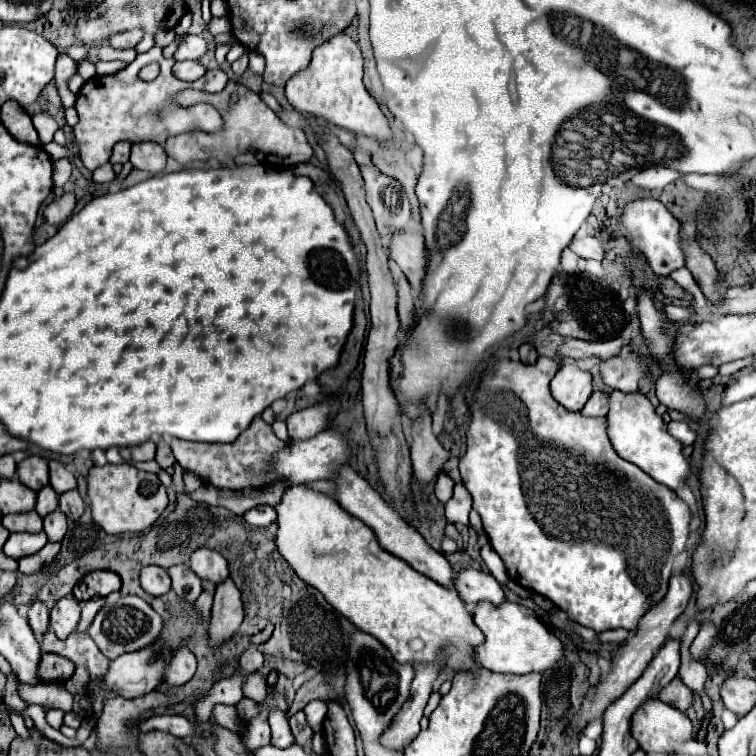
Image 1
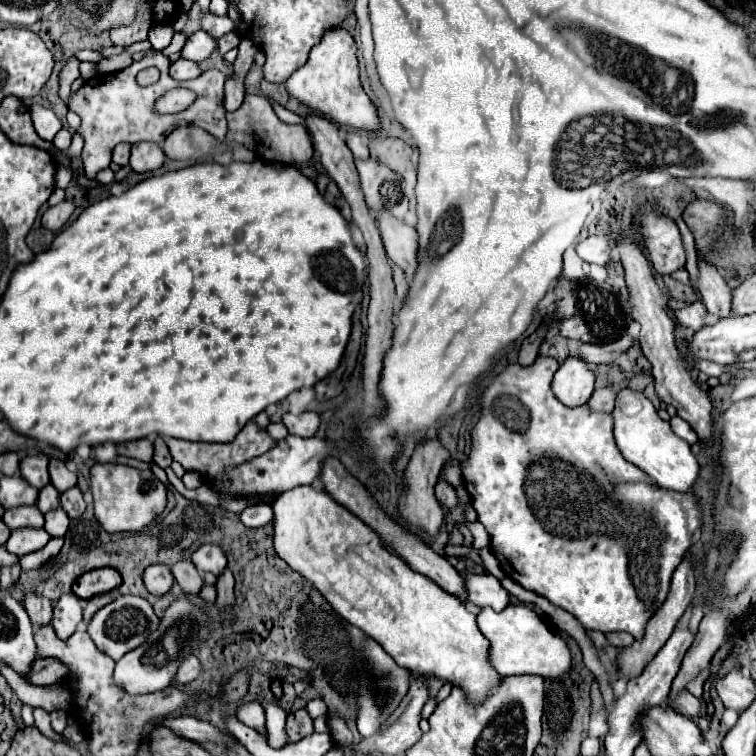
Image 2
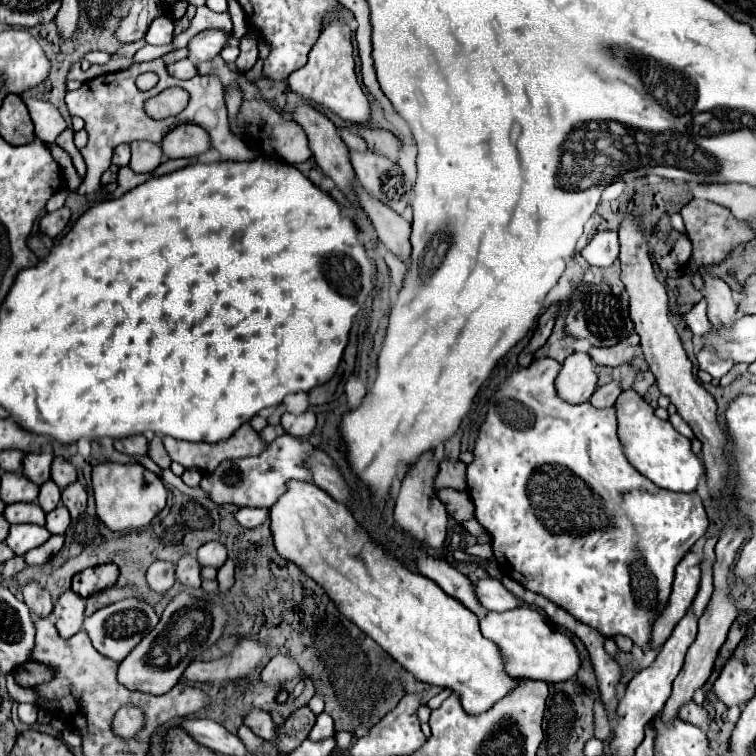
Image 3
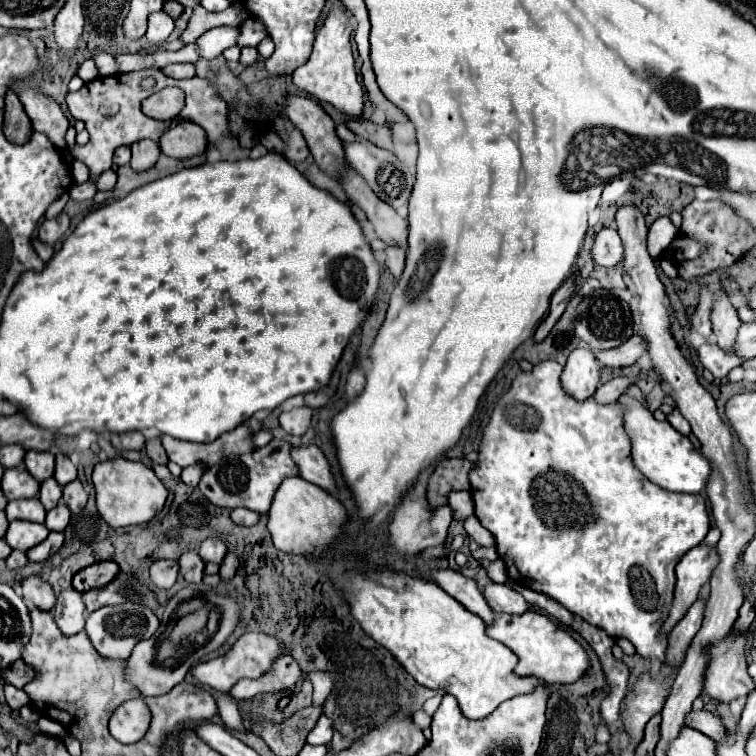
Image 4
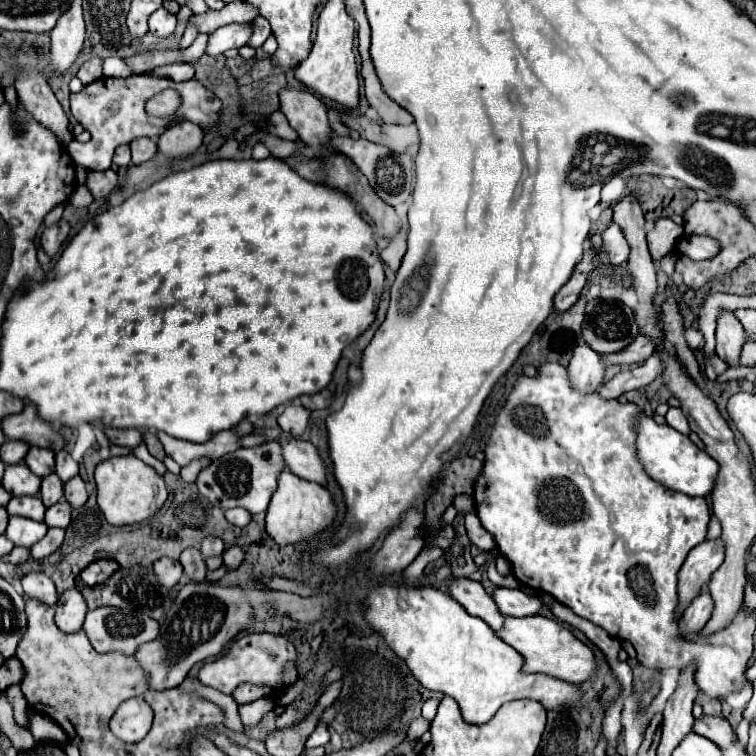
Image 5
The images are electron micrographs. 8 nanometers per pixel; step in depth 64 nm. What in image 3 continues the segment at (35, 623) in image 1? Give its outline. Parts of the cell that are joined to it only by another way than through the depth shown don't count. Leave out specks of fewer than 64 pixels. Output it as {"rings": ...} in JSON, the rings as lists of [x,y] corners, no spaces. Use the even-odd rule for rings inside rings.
{"rings":[[[30,582],[22,588],[24,604],[30,608],[34,616],[50,616],[52,614],[52,596],[48,590],[40,588],[36,582]]]}

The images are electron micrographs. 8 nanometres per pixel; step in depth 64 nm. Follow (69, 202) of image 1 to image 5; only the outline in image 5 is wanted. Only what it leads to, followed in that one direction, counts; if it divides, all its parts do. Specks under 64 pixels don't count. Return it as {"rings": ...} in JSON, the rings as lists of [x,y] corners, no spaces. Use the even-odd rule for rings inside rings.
{"rings":[[[62,218],[58,224],[54,226],[48,226],[42,230],[42,236],[40,236],[40,244],[42,248],[46,250],[48,256],[56,256],[60,246],[66,242],[68,238],[68,232],[70,232],[70,224]]]}

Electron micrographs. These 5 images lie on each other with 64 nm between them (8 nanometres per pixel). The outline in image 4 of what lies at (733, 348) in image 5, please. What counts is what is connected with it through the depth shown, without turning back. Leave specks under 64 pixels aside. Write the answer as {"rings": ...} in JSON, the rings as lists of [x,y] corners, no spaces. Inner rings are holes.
{"rings":[[[724,288],[714,290],[714,294],[718,294],[718,298],[714,300],[714,310],[712,310],[712,328],[718,340],[718,346],[724,352],[730,352],[736,340],[736,332],[740,328],[740,320],[736,314],[736,308],[730,304],[730,298],[726,294]]]}

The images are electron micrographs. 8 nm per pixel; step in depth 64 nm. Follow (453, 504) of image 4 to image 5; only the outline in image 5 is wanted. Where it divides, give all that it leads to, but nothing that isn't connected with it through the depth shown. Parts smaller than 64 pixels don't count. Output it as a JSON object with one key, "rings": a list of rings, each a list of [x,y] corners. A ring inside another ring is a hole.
{"rings":[[[460,494],[458,498],[454,498],[454,502],[452,502],[454,506],[456,506],[456,510],[460,512],[460,514],[468,514],[472,508],[474,508],[474,502],[472,502],[472,498],[468,496],[468,494]]]}

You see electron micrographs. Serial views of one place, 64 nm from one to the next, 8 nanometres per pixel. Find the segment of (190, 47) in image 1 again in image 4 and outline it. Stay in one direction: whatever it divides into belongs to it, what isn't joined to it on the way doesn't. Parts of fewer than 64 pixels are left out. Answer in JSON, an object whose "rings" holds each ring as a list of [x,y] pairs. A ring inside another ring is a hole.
{"rings":[[[222,26],[222,28],[210,28],[208,32],[204,32],[194,44],[196,50],[202,58],[212,60],[216,56],[220,56],[226,48],[236,44],[236,38],[240,36],[238,28],[230,28],[230,26]]]}

